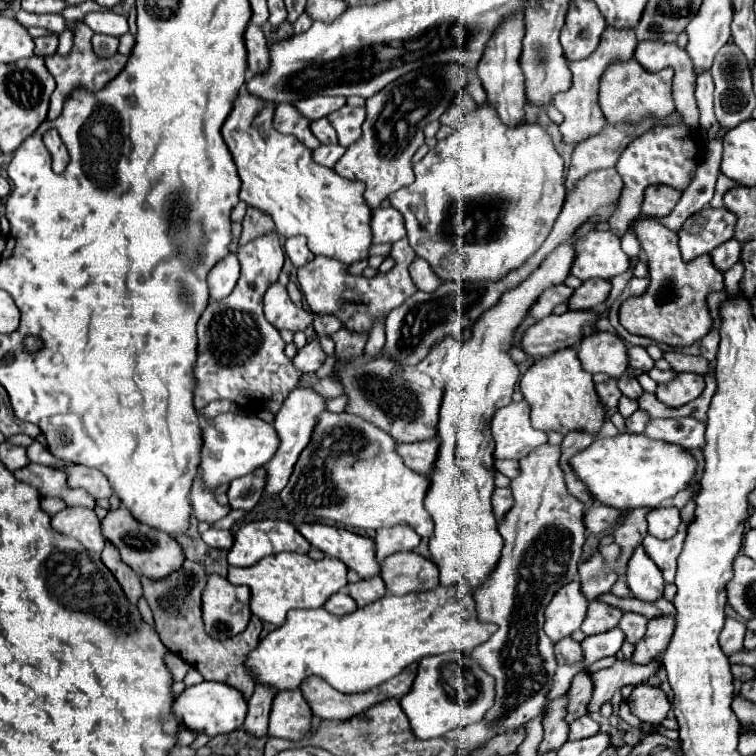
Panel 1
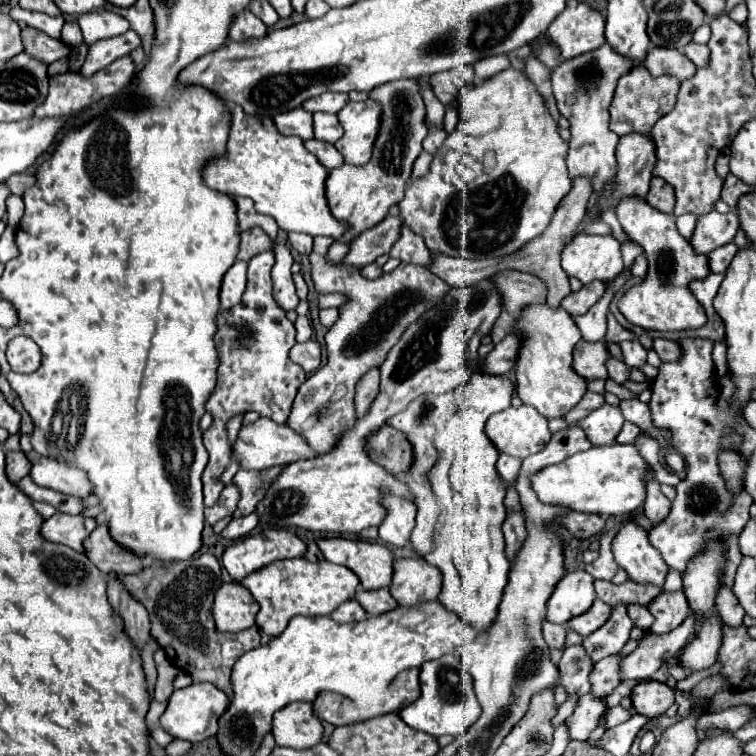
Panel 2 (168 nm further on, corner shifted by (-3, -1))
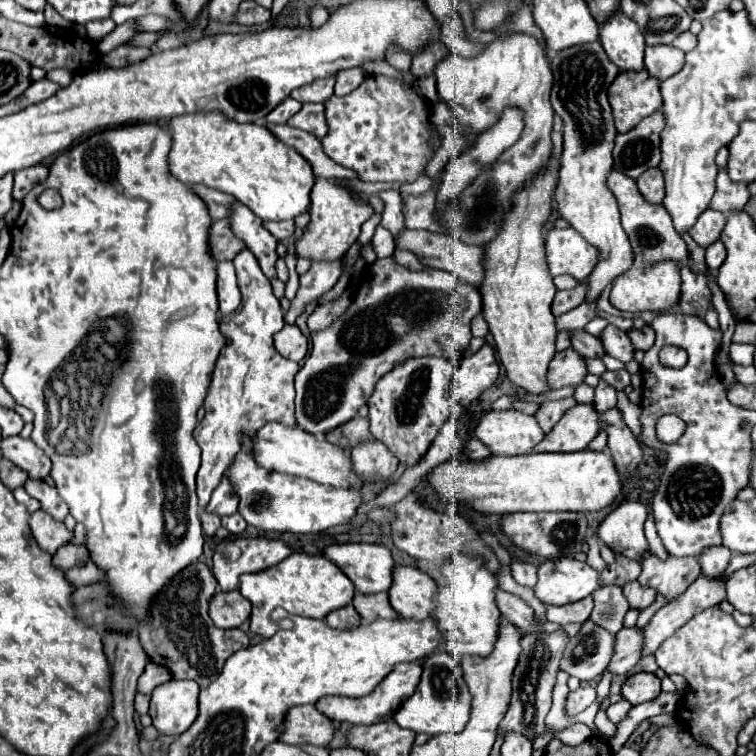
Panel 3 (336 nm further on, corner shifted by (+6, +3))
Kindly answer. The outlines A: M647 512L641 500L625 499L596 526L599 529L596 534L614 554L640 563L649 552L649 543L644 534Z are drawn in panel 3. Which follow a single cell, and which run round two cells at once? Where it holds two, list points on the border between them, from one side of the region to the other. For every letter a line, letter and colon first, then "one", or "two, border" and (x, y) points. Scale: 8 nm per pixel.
A: one

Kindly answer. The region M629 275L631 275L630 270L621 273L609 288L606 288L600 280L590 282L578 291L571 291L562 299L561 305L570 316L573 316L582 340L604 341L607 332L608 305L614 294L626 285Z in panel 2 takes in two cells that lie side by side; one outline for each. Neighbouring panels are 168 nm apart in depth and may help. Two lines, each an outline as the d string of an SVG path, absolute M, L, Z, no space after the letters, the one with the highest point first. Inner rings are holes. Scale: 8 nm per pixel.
M630 270L621 273L606 289L605 294L602 295L602 299L597 304L594 304L586 314L573 317L576 326L580 330L580 335L582 335L582 340L586 342L604 341L607 332L608 305L615 296L614 294L626 285L629 275L631 275Z
M596 280L585 284L578 291L571 291L568 296L562 299L561 305L570 314L576 317L586 314L594 304L597 304L605 294L606 286L603 281Z

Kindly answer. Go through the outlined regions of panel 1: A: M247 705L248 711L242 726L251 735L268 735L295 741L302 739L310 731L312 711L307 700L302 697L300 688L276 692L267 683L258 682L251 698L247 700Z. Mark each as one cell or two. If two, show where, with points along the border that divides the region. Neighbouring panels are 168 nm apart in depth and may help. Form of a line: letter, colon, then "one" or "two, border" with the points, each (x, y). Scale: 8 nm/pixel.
A: two, border (276, 692), (272, 698), (267, 718), (268, 734)

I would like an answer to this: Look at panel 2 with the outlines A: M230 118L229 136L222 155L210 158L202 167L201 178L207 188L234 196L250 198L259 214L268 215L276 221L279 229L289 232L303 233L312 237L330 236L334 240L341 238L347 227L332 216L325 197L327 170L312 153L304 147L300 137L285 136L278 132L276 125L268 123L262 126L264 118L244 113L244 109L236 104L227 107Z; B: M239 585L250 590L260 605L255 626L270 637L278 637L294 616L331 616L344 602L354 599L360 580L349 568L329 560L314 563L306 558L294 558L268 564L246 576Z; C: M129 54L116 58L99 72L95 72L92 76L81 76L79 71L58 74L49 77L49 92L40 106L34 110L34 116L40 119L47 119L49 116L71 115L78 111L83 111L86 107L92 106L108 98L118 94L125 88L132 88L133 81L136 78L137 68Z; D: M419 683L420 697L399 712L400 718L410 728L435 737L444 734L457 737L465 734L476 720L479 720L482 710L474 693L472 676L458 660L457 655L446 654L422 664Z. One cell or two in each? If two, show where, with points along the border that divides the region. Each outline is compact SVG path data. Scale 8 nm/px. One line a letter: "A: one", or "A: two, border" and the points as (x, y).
A: one
B: one
C: one
D: one

